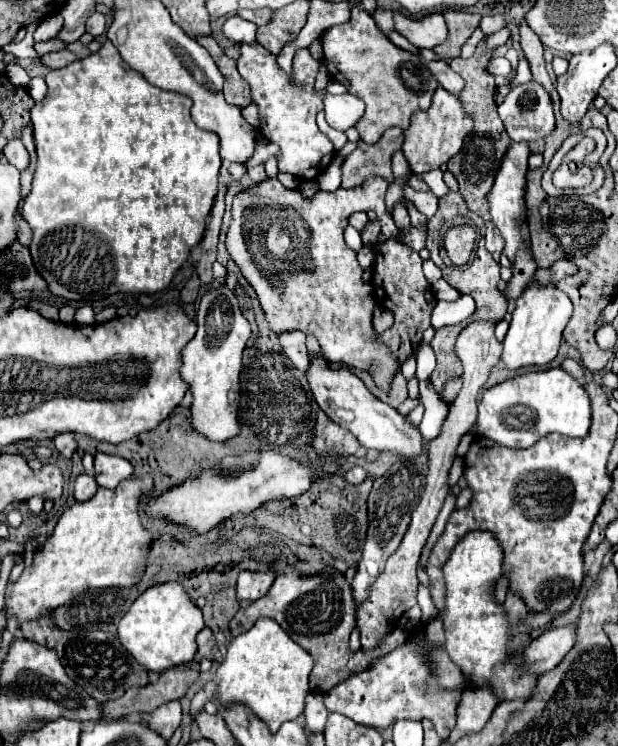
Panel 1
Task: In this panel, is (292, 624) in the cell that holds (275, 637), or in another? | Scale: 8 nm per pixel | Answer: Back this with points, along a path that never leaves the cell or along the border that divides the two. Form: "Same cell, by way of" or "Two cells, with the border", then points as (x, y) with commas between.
Two cells, with the border (236, 637), (242, 635), (242, 633), (247, 633), (256, 624), (258, 619), (269, 617), (271, 620), (276, 621), (298, 645), (306, 649), (313, 659)

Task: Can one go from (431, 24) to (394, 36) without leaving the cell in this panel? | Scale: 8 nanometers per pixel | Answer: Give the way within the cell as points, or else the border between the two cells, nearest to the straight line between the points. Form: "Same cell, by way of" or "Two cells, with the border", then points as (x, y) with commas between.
Two cells, with the border (395, 30), (420, 50)

